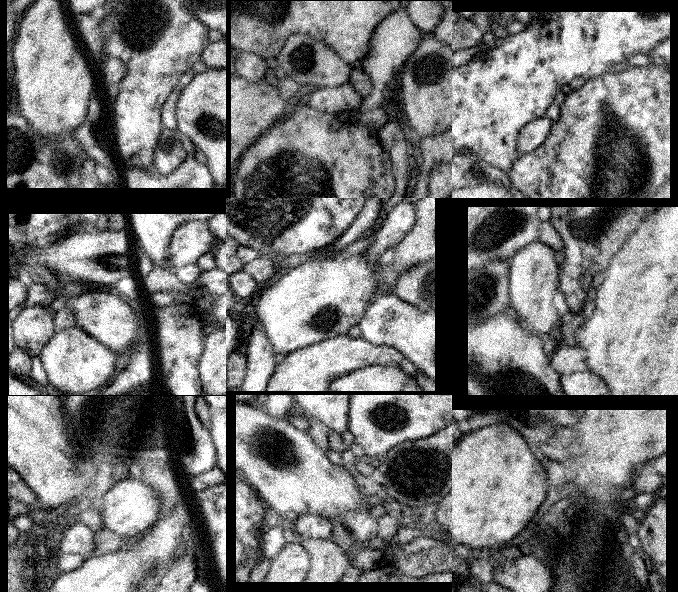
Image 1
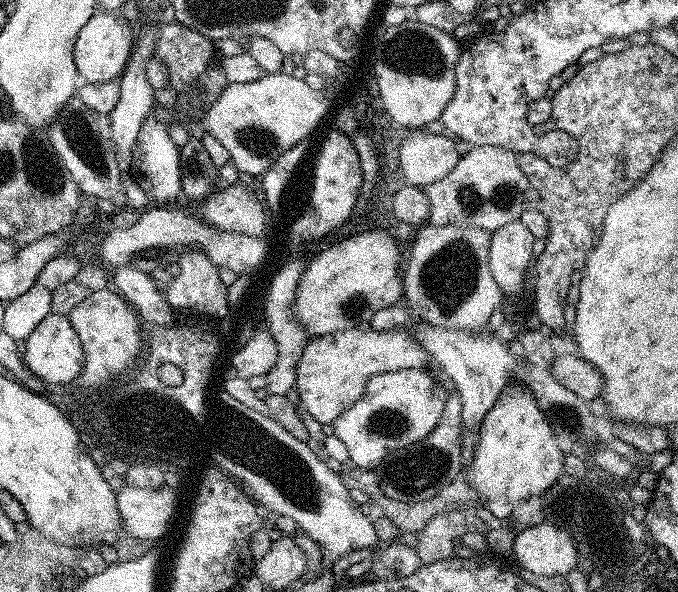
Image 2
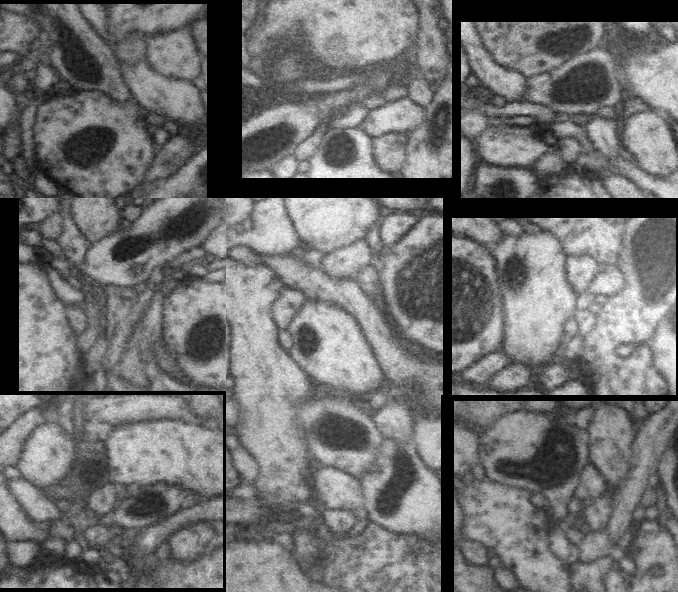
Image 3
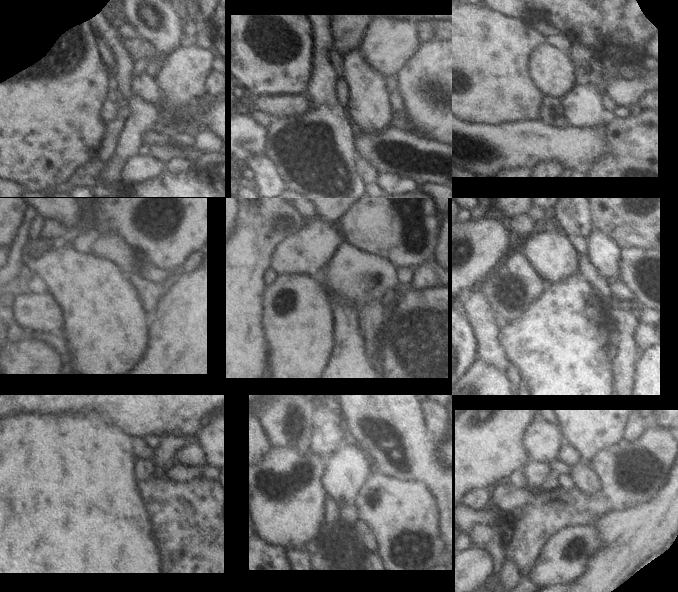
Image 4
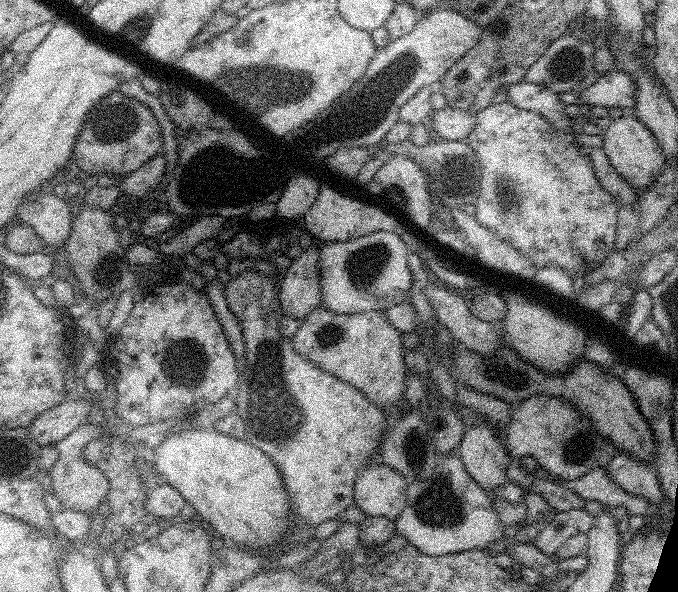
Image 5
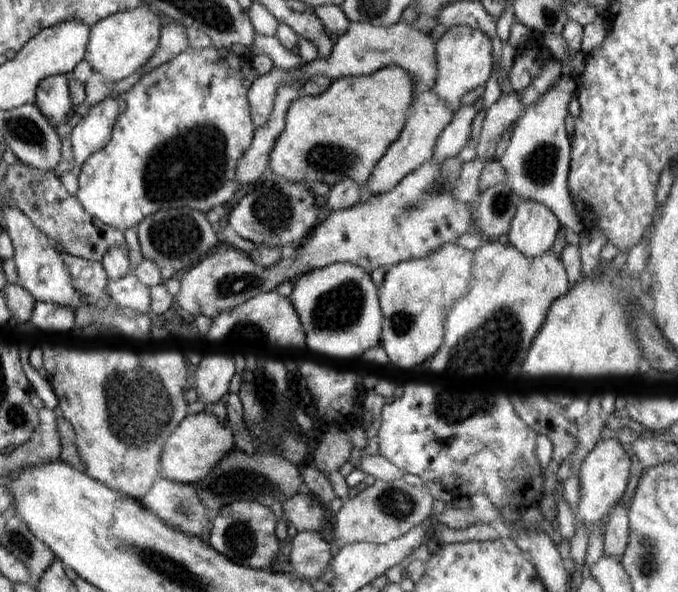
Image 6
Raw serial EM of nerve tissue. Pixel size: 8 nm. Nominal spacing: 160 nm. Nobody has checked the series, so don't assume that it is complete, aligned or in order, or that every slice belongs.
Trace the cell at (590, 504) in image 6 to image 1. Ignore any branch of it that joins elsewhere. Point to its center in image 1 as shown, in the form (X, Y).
(528, 577)

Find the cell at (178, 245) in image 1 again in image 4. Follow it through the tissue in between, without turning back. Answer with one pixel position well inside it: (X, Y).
(480, 316)

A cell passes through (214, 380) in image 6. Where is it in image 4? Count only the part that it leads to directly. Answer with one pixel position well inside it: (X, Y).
(369, 109)

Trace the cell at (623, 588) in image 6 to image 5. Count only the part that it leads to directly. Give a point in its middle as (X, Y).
(23, 499)

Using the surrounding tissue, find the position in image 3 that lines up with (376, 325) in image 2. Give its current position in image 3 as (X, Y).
(285, 338)

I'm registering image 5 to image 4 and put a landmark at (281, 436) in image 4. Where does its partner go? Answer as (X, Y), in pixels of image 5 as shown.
(398, 455)

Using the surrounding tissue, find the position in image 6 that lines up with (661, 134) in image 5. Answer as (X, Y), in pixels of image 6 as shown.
(94, 25)

